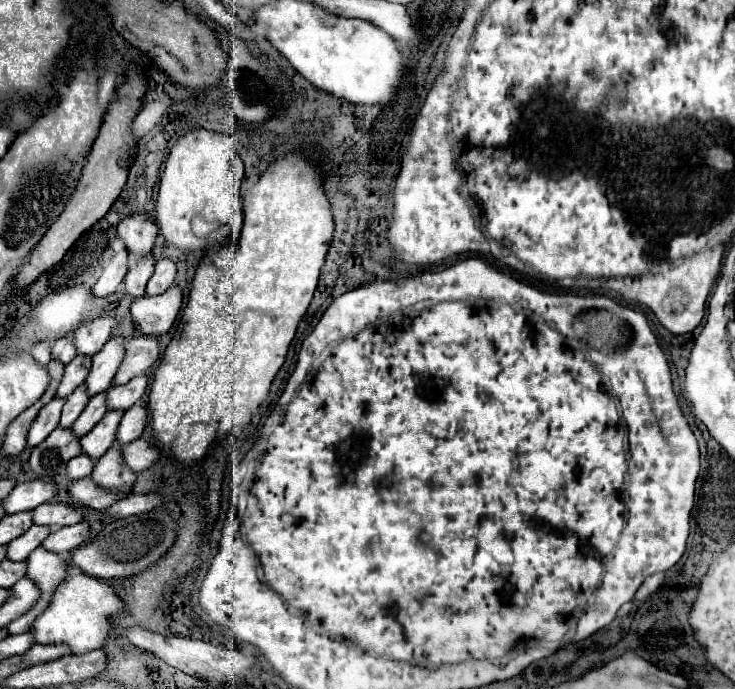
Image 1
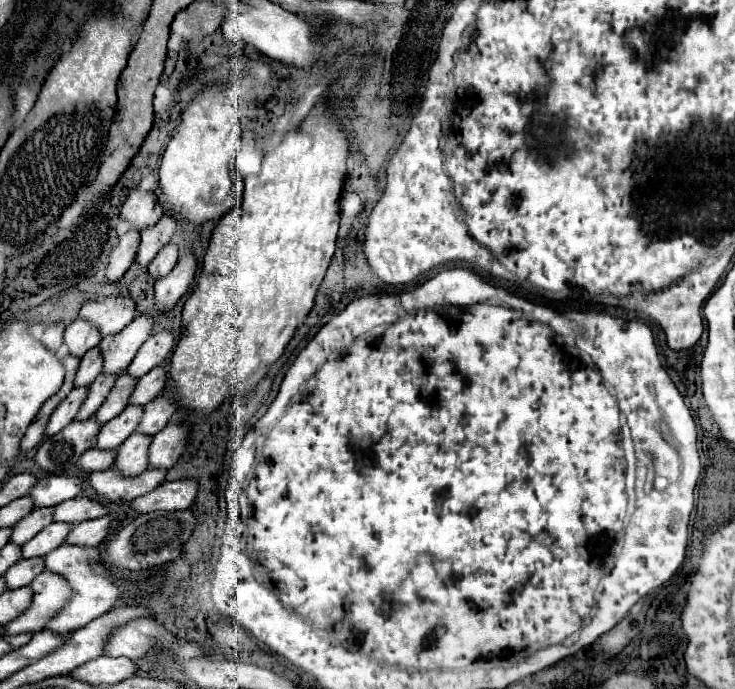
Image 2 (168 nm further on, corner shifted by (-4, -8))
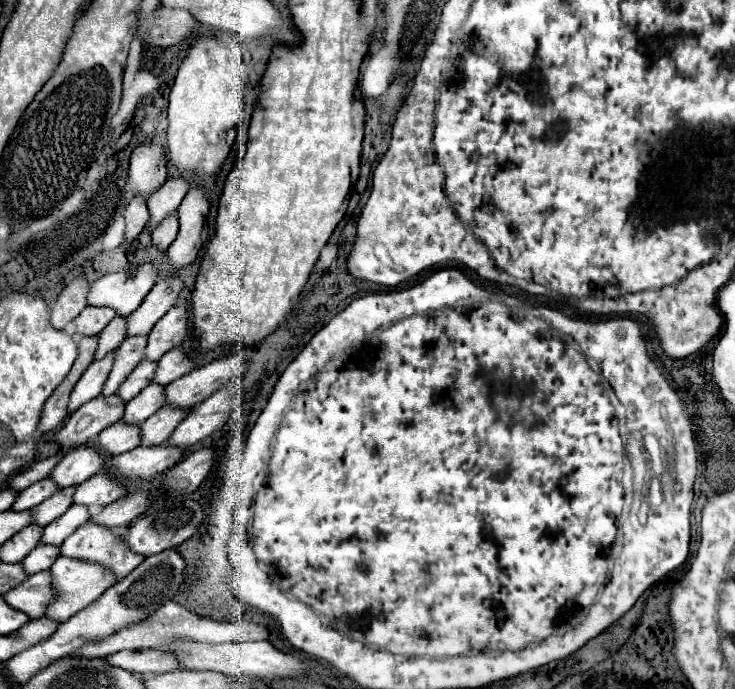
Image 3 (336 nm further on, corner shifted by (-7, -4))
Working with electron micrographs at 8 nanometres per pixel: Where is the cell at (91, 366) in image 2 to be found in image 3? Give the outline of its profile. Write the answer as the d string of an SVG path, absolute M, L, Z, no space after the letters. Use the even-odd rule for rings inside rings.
M116 317L112 323L108 323L104 327L104 331L98 335L98 349L94 353L94 359L106 357L108 353L116 351L120 347L120 343L124 341L124 329L126 329L124 317Z

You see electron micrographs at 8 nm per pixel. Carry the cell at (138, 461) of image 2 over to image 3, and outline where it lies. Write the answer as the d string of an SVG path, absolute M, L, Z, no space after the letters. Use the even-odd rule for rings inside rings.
M162 407L152 417L148 417L140 425L140 445L142 447L156 447L166 441L166 437L176 429L176 425L188 415L188 411Z

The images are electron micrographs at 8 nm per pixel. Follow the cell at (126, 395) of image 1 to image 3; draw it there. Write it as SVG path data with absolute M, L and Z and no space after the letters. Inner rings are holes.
M176 347L172 351L168 351L160 361L158 361L158 369L154 373L152 383L156 385L170 385L174 379L180 379L182 375L190 373L194 369L194 359L190 355L184 353L182 347Z

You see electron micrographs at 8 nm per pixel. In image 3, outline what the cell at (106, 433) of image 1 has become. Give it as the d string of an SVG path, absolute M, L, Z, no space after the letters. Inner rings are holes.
M148 385L138 393L132 401L126 403L126 411L122 417L122 423L126 425L140 425L150 415L154 415L164 405L164 387L160 385Z

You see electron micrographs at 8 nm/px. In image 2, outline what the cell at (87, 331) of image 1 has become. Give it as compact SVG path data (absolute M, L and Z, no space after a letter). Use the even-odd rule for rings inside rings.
M123 293L93 299L83 303L79 317L93 321L93 325L97 325L97 329L105 337L121 331L135 319L135 301Z

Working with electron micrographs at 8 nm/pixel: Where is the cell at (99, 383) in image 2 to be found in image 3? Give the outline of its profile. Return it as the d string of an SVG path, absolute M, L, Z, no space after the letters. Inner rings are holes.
M128 337L122 341L122 345L114 351L114 365L112 371L102 387L102 397L110 397L118 391L118 387L124 383L124 379L132 373L132 369L142 361L146 347L146 337Z

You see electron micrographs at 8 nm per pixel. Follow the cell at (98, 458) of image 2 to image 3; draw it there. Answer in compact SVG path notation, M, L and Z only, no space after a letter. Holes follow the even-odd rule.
M124 423L110 425L110 429L104 429L96 439L96 447L104 455L120 455L132 451L138 445L140 445L140 429L136 425Z

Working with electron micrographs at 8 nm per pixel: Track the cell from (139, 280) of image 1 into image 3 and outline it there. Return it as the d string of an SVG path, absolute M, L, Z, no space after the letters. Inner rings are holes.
M170 177L150 199L148 199L148 211L150 211L150 221L146 229L152 233L160 221L168 215L176 215L182 199L186 197L190 185L184 177Z

